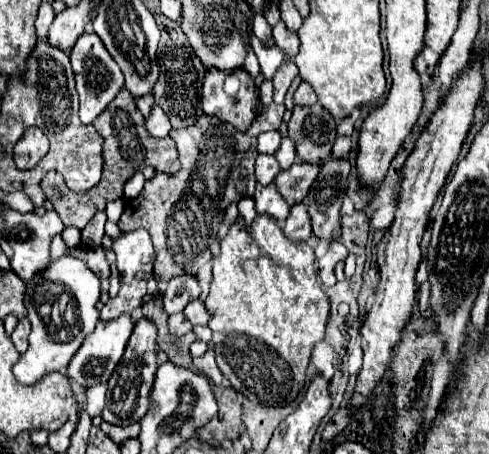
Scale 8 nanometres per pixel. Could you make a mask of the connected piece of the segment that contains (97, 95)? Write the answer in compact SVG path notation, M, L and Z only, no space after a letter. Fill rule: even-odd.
M91 28L77 40L69 58L71 58L73 72L75 72L79 100L81 100L79 118L81 118L83 124L91 124L109 106L109 102L119 94L119 90L123 88L123 72L119 70L119 66L115 64L115 60L107 52L107 48L103 46L101 38Z

